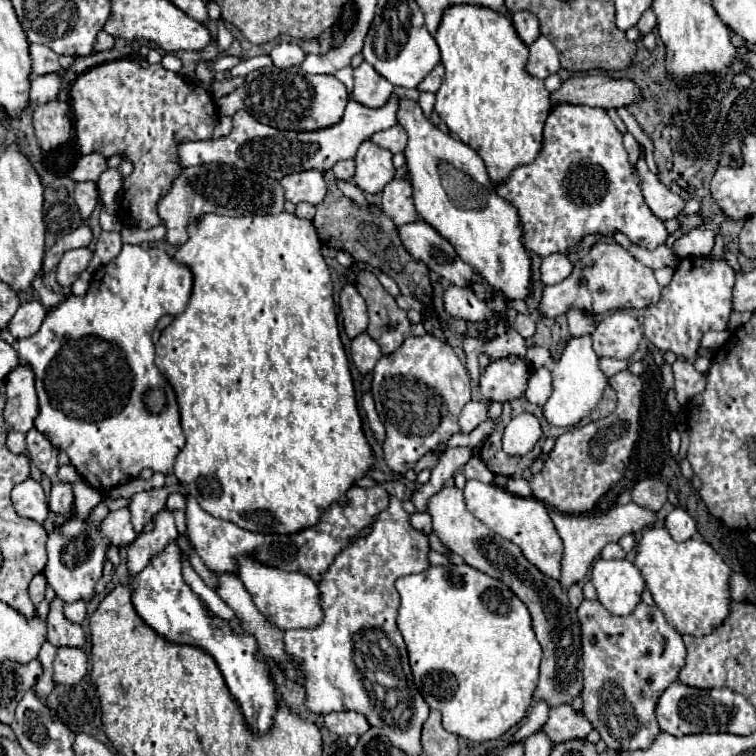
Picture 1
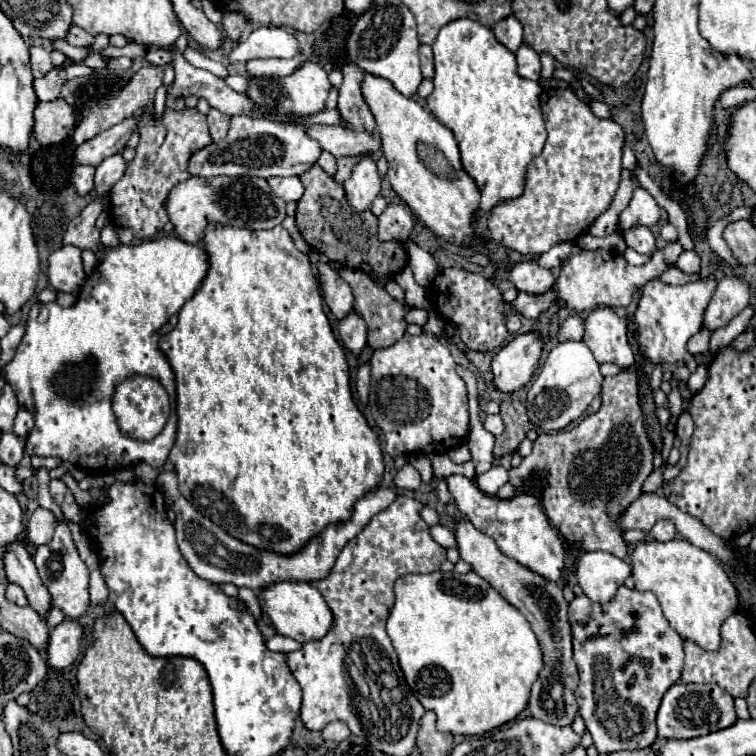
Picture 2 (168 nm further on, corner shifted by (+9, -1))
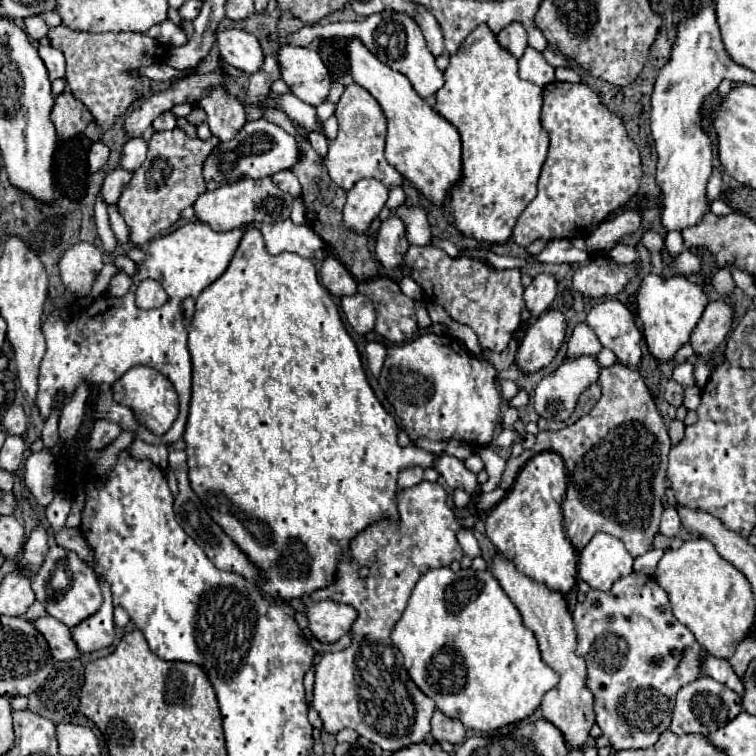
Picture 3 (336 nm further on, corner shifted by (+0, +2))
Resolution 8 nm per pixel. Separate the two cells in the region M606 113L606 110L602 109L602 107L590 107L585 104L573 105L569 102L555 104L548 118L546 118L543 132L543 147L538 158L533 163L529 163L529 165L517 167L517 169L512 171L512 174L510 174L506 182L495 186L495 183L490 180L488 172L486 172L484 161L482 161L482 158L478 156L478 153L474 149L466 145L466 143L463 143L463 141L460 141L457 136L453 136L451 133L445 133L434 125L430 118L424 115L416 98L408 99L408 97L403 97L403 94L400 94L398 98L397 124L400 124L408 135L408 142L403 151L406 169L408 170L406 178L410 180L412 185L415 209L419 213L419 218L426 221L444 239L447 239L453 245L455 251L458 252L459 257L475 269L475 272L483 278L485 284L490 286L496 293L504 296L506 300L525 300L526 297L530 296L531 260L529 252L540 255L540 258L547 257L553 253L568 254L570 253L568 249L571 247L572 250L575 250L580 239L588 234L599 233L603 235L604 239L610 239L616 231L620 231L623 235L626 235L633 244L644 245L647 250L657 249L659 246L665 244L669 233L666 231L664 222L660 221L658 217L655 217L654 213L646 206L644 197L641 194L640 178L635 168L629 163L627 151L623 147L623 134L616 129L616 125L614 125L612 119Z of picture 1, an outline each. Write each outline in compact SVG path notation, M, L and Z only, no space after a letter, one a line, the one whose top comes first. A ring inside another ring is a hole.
M403 94L399 95L397 124L400 124L408 135L408 142L403 151L408 170L406 178L412 185L415 209L419 213L419 218L447 239L459 257L473 267L493 291L504 296L506 300L525 300L531 292L531 260L528 250L522 243L522 227L516 208L496 194L495 183L490 180L482 158L457 136L445 133L434 125L430 118L424 115L414 97L408 99L403 97Z
M569 102L555 104L546 118L543 147L538 158L514 169L506 182L496 186L496 194L516 208L522 227L522 243L528 252L536 253L540 258L553 253L568 254L568 249L575 250L580 239L588 234L599 233L604 239L610 239L616 231L626 235L631 243L644 245L647 250L665 244L669 234L665 224L646 206L640 178L623 147L623 134L606 113L602 107Z

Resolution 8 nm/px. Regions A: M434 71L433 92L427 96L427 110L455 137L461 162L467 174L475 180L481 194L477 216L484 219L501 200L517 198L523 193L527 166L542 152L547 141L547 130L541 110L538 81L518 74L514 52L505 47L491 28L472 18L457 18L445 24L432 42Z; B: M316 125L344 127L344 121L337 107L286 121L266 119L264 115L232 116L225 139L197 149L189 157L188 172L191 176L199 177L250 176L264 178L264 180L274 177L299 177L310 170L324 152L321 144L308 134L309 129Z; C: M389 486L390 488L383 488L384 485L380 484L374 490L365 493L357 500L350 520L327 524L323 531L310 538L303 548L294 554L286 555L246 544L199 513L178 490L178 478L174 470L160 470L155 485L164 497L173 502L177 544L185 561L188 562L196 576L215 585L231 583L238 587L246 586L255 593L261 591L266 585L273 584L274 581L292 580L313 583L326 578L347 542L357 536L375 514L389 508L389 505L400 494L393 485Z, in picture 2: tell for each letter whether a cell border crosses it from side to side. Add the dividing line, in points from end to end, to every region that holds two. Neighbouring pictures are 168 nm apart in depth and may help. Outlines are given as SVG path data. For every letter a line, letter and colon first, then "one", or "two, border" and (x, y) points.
A: one
B: one
C: one

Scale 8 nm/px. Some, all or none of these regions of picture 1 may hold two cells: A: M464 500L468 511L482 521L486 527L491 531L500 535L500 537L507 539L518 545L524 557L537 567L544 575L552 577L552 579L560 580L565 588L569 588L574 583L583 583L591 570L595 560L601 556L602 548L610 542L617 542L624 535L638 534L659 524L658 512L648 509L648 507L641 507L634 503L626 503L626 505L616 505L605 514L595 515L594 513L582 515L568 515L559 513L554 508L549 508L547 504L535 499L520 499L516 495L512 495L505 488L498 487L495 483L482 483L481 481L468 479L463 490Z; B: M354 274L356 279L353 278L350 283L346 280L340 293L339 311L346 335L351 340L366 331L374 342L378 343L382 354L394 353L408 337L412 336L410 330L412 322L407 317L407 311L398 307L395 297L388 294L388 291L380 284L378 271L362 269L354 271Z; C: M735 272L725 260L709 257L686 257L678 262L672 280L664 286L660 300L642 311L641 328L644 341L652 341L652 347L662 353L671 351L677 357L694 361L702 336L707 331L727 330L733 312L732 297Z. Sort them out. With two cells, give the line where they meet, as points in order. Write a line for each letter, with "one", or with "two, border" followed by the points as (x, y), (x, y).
A: two, border (549, 508), (548, 514), (561, 539), (563, 548), (559, 579)
B: two, border (353, 280), (366, 306), (368, 320), (366, 330)
C: one

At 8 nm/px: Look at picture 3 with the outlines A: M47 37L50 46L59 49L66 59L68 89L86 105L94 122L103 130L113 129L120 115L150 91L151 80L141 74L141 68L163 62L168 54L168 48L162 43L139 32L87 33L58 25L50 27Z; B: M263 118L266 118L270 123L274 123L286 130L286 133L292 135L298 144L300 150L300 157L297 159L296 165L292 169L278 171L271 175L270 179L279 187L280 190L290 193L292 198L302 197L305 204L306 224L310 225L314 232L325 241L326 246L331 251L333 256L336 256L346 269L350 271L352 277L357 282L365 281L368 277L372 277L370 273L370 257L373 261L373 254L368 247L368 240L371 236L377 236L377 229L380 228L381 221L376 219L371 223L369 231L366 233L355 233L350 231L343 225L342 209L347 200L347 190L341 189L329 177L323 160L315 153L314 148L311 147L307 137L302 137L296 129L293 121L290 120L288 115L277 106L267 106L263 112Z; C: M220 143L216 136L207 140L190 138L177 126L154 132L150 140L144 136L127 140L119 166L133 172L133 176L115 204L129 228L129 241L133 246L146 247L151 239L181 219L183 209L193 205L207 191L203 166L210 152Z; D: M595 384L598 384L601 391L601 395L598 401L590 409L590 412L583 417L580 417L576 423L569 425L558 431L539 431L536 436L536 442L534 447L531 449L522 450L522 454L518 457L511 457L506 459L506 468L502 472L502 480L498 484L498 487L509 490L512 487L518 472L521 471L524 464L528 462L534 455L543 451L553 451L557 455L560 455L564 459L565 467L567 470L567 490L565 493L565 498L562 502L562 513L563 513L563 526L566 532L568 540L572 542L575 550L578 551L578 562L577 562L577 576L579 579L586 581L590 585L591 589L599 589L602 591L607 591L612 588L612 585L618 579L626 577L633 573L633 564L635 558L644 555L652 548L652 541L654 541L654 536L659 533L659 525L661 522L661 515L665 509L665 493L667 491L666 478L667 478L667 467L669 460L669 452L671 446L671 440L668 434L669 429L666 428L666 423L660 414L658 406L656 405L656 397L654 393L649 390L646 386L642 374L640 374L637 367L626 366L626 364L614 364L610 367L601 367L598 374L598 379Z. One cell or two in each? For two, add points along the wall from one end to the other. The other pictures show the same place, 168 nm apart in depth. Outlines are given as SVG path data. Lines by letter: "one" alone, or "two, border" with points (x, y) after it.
A: one
B: two, border (289, 169), (300, 185), (301, 196)
C: two, border (149, 140), (146, 158), (138, 168), (132, 171)
D: two, border (578, 551), (598, 530), (601, 530), (616, 536), (634, 558)

